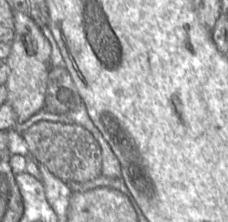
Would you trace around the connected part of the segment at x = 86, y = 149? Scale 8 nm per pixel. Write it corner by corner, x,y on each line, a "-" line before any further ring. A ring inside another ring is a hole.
39,121
23,133
29,156
44,164
47,169
65,183
86,182
102,175
102,152
93,135
78,124

